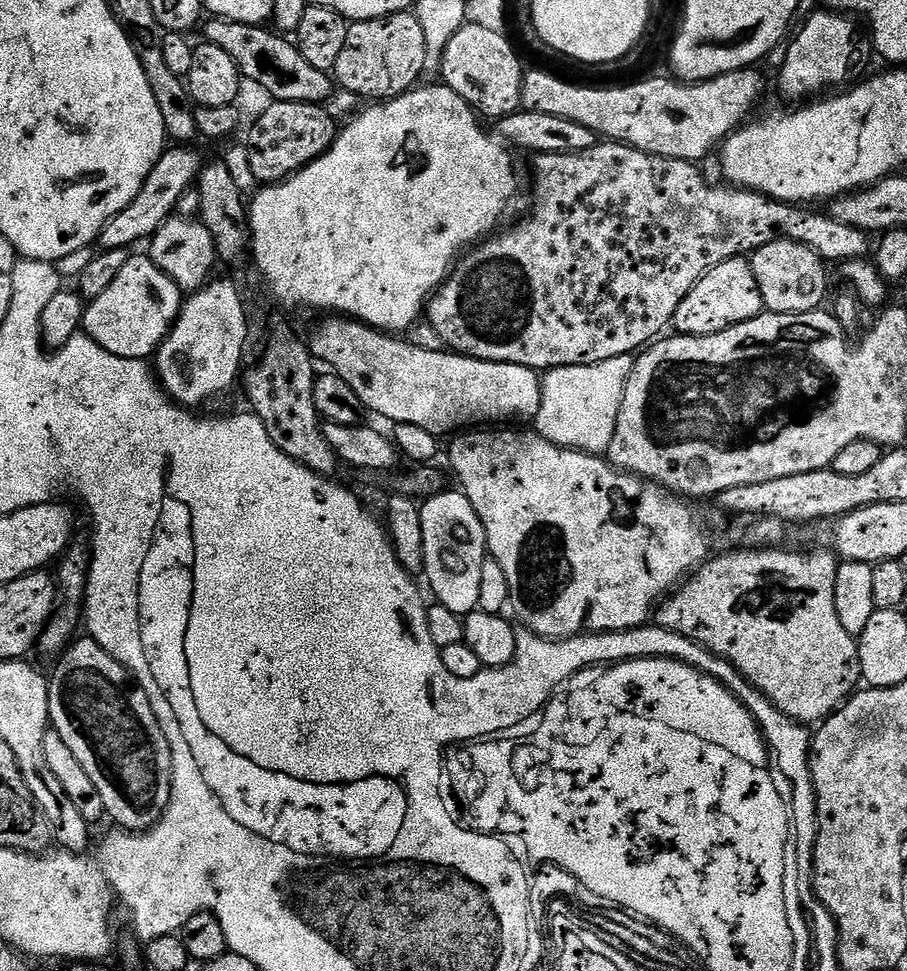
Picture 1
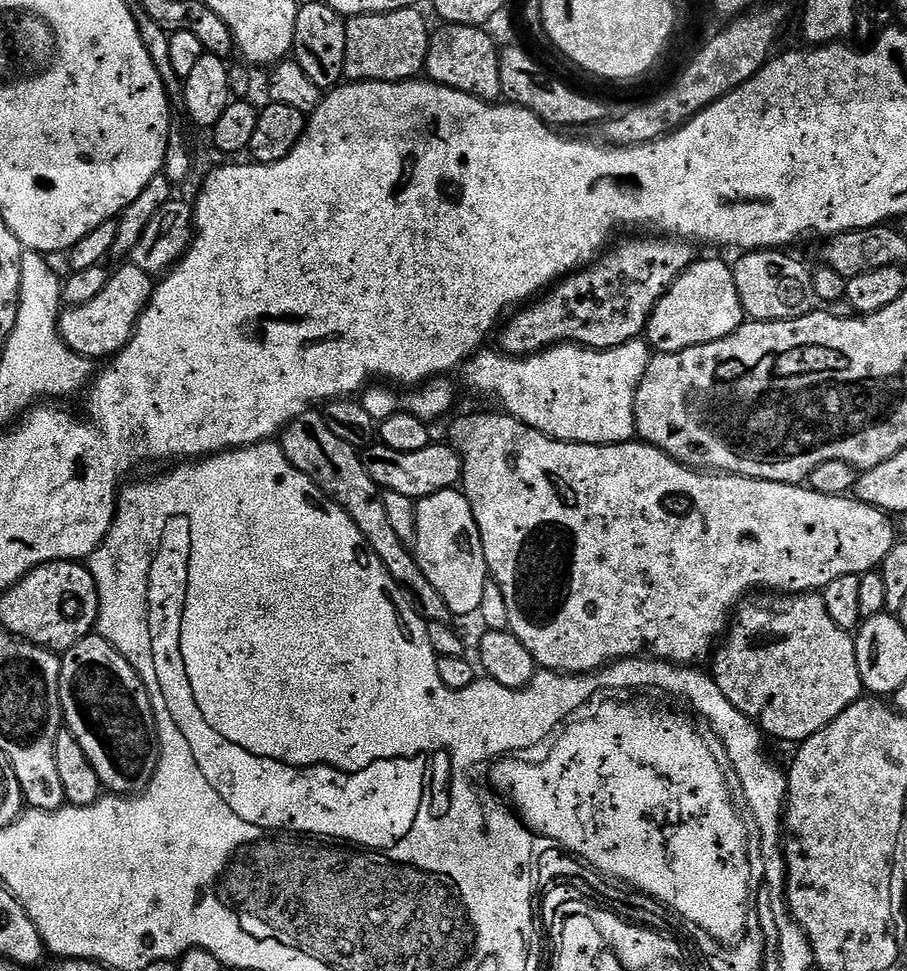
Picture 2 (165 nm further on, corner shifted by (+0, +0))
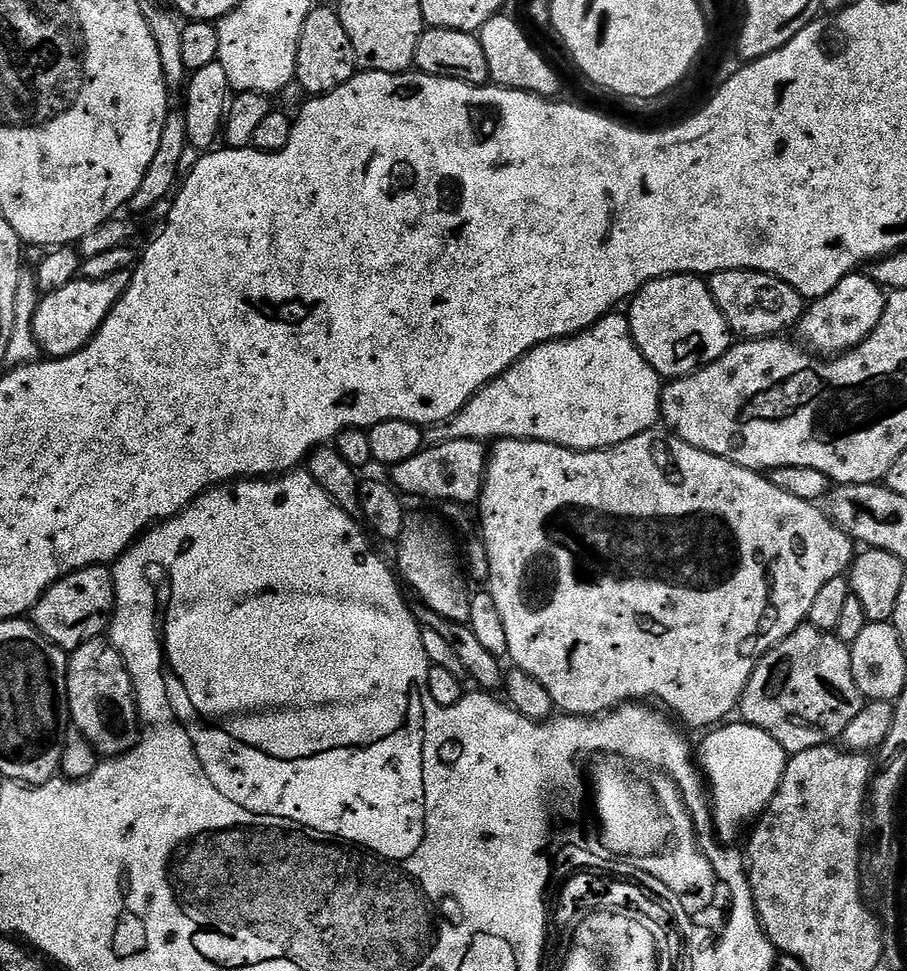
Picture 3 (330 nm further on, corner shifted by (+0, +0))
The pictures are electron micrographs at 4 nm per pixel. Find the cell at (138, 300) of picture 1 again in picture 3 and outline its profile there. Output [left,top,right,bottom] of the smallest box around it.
[32,271,131,358]

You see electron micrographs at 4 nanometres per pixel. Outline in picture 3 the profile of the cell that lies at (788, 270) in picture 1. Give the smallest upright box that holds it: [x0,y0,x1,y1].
[706,270,806,340]

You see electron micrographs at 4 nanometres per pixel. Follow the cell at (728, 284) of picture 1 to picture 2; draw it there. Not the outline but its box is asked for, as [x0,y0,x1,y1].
[646,259,745,353]

